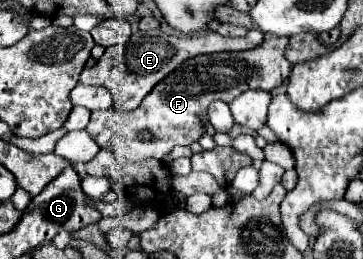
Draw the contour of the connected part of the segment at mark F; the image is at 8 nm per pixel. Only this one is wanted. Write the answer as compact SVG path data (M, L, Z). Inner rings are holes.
M265 36L263 44L259 44L253 50L245 50L245 52L219 52L219 54L211 54L211 56L197 56L187 60L185 64L181 64L173 74L169 74L165 80L161 80L147 96L145 100L129 112L121 112L119 118L113 118L113 108L101 110L101 112L91 112L91 122L87 126L89 134L95 138L95 142L101 148L111 148L115 152L117 158L121 160L141 160L141 158L157 158L161 160L163 156L167 156L173 146L181 144L181 146L189 146L191 142L195 142L201 134L203 134L203 126L199 122L201 118L207 118L207 106L213 100L223 100L223 102L231 102L237 94L245 92L245 90L273 90L277 86L281 86L291 72L291 64L285 58L285 48L289 44L289 38L273 38L273 36ZM141 132L149 132L149 140L141 138Z

